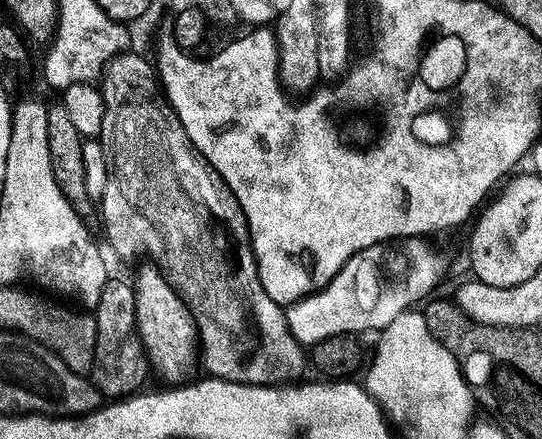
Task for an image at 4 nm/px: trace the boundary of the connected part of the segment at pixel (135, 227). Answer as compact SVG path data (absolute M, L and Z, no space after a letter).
M129 51L120 54L108 64L104 70L102 78L102 92L105 101L105 119L102 121L102 129L98 138L98 144L101 145L104 159L108 164L109 182L104 190L102 205L104 205L104 231L112 240L112 249L124 261L132 261L135 257L140 257L144 253L144 249L149 249L156 256L155 264L161 273L168 278L173 289L184 298L184 303L188 310L192 312L192 317L196 320L196 332L198 334L198 344L200 347L199 360L202 362L204 369L209 378L217 381L229 381L235 385L266 385L269 387L283 387L301 380L307 369L310 369L310 357L306 352L305 346L298 343L298 339L294 339L294 335L288 326L288 314L285 306L274 303L274 299L270 299L270 295L266 295L266 287L262 287L262 279L260 278L260 268L256 262L256 255L252 252L250 244L250 230L248 220L244 214L244 209L237 201L232 190L225 185L223 179L216 174L216 170L200 156L195 145L184 134L182 123L175 115L167 115L156 113L166 101L165 94L162 92L161 86L158 84L158 73L152 65L144 57L139 57L135 51Z

